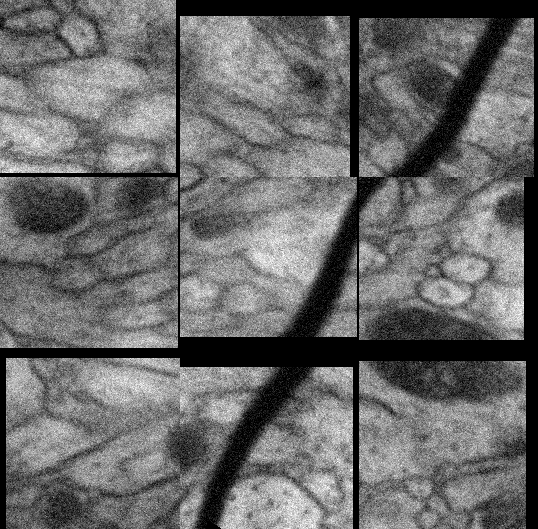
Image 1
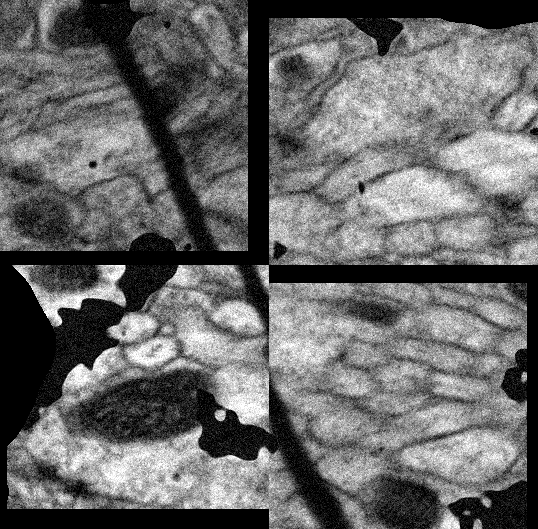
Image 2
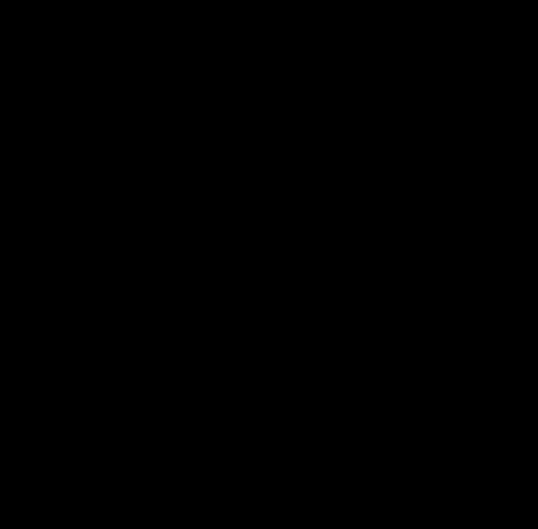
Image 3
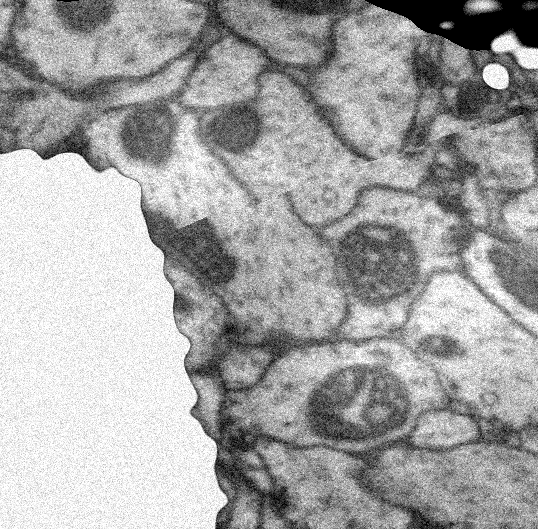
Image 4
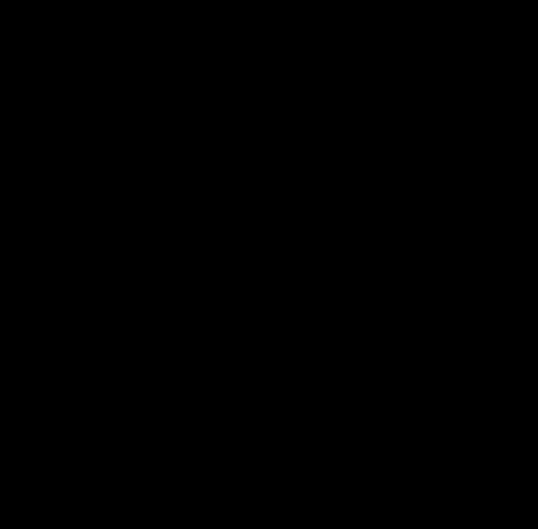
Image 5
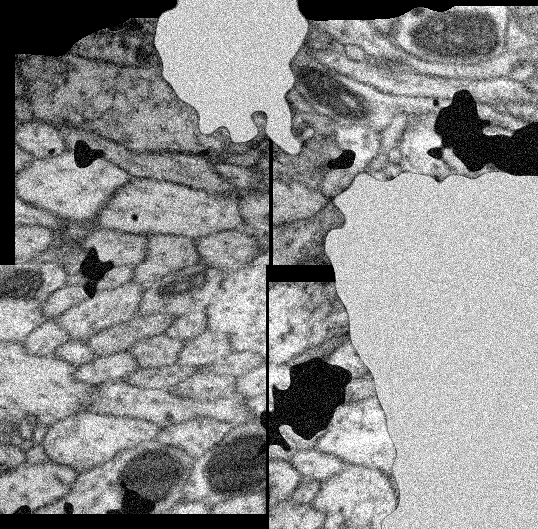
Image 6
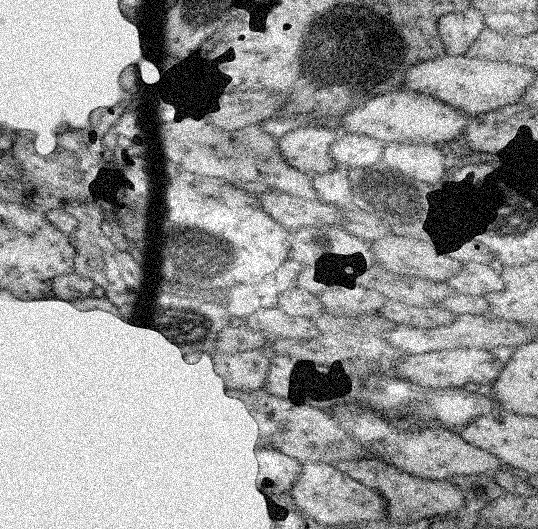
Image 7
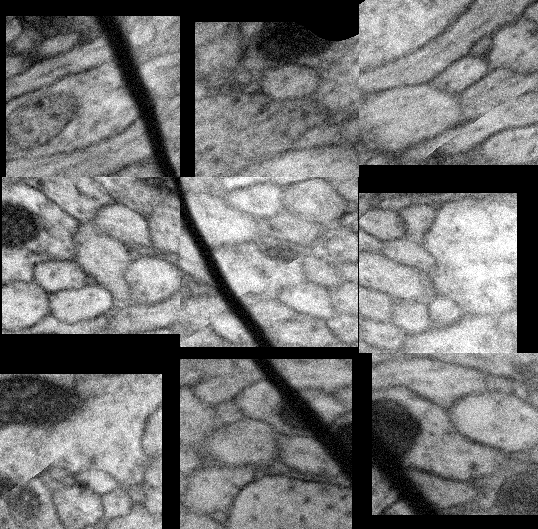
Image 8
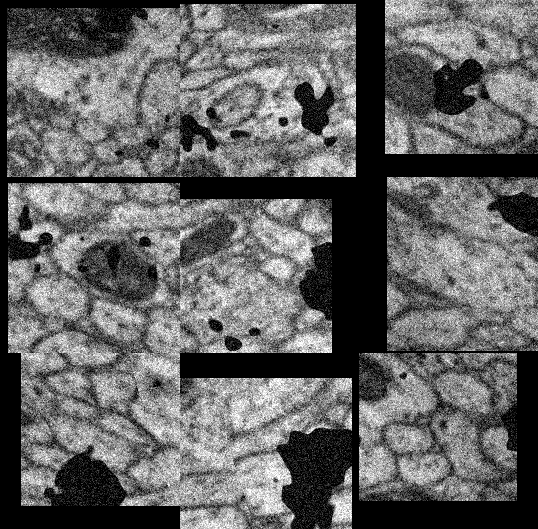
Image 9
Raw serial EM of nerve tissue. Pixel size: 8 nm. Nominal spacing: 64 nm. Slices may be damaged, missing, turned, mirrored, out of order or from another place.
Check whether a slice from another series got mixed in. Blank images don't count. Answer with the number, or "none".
4

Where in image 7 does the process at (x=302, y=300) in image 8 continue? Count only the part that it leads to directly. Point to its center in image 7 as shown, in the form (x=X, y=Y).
(x=299, y=303)

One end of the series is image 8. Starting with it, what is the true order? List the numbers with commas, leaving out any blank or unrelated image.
8, 9, 6, 2, 1, 7

